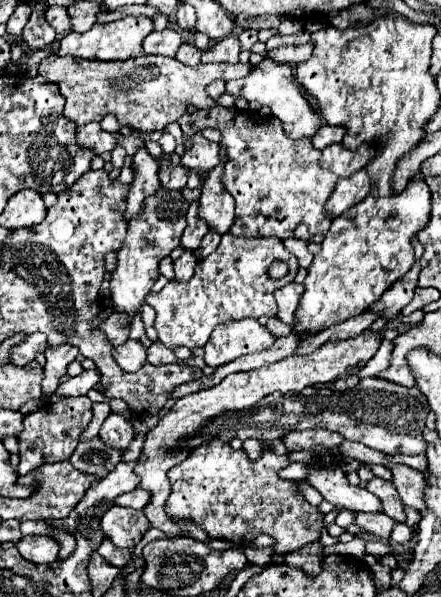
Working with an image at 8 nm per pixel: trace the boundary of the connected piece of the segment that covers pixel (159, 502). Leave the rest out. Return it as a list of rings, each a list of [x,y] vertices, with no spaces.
[[[365,330],[363,334],[349,338],[349,340],[329,340],[325,342],[321,348],[317,348],[311,354],[305,356],[287,356],[271,366],[265,368],[257,368],[257,370],[249,370],[249,372],[237,372],[237,374],[229,374],[227,378],[223,378],[221,384],[207,388],[207,390],[199,390],[195,394],[183,396],[177,400],[177,404],[161,416],[157,428],[149,430],[147,438],[145,438],[145,446],[143,452],[147,454],[147,462],[137,464],[135,472],[141,478],[141,488],[145,488],[147,492],[151,492],[151,502],[145,506],[145,516],[151,522],[151,526],[163,530],[165,534],[175,534],[177,530],[189,530],[191,538],[203,540],[205,544],[209,544],[209,536],[205,532],[201,532],[195,524],[187,524],[187,522],[173,522],[169,520],[169,516],[163,512],[165,510],[165,502],[169,498],[171,492],[171,484],[167,478],[167,472],[177,466],[185,456],[181,456],[181,452],[177,452],[177,456],[169,456],[169,452],[163,450],[163,446],[169,444],[177,444],[177,440],[181,440],[183,432],[195,432],[197,428],[201,428],[201,424],[205,424],[205,420],[209,420],[209,416],[217,416],[221,412],[239,412],[243,408],[251,408],[253,404],[257,404],[261,398],[265,398],[271,392],[281,392],[281,394],[299,394],[303,388],[307,386],[315,386],[315,384],[327,384],[333,382],[337,378],[345,378],[349,376],[355,368],[365,366],[375,352],[379,350],[383,340],[383,330]]]

